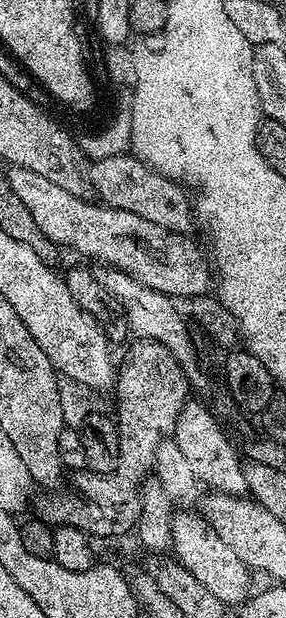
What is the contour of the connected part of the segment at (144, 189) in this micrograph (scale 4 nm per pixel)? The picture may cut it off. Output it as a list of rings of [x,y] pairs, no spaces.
[[[131,153],[93,161],[86,173],[94,194],[96,190],[95,197],[105,206],[113,206],[122,212],[134,212],[134,216],[142,216],[153,224],[162,224],[162,228],[170,228],[179,234],[188,234],[191,226],[194,226],[194,206],[189,191],[177,179],[151,170],[141,158]]]

